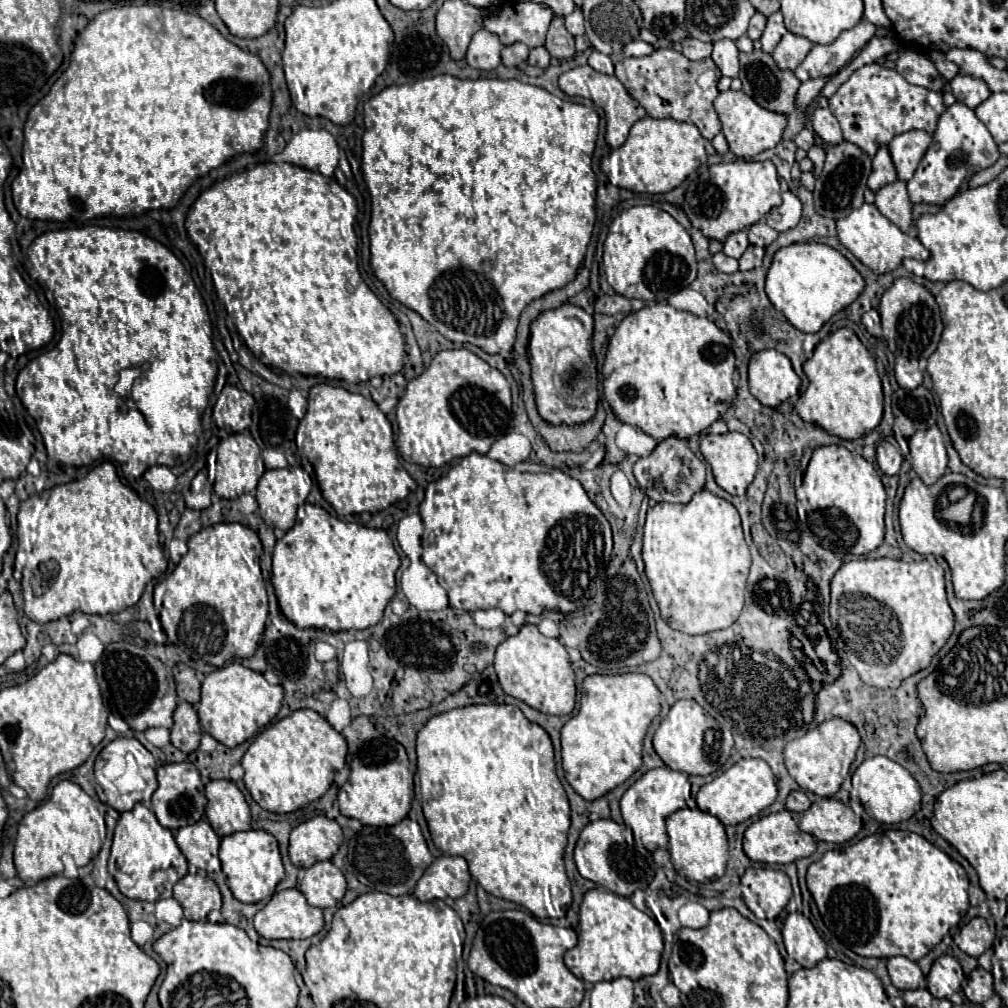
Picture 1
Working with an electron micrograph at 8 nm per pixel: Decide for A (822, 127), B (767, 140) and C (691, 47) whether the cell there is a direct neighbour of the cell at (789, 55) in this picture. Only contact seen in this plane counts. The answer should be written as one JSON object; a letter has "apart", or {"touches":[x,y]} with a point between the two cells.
{"A":"apart","B":"apart","C":"apart"}

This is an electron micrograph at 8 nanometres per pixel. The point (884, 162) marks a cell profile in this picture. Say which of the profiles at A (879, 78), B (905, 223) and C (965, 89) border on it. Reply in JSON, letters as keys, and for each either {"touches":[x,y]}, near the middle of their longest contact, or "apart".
{"A":{"touches":[878,148]},"B":{"touches":[885,183]},"C":"apart"}

